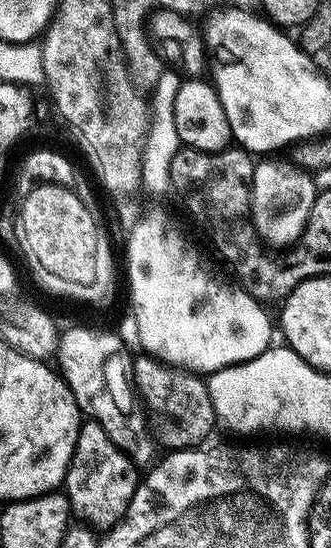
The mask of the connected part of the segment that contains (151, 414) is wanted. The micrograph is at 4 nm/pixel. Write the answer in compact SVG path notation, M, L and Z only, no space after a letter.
M145 352L139 355L132 362L132 377L155 439L161 445L163 442L167 451L201 447L216 430L212 396L205 381L197 373L159 361Z

